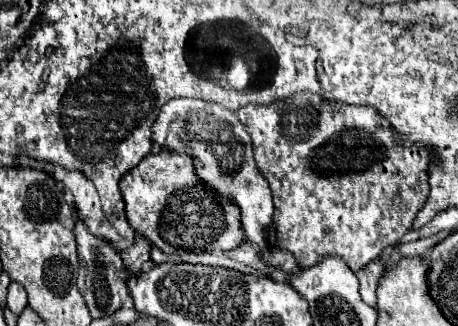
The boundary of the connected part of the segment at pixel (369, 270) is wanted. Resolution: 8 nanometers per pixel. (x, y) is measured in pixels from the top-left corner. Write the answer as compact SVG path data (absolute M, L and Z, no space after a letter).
M374 260L366 264L362 270L358 270L358 280L360 280L360 296L368 306L376 306L376 288L384 276L384 266L382 262Z

